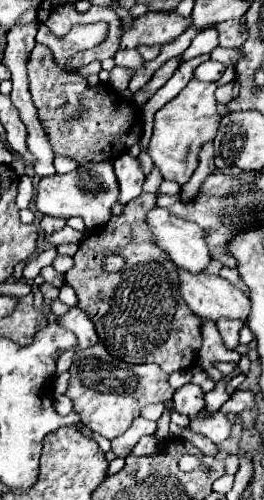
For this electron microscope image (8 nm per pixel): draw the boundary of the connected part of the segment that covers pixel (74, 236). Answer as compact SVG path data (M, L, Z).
M65 226L59 232L53 233L51 235L46 235L46 239L52 243L54 246L59 246L61 244L80 244L83 240L84 233L77 231L69 226Z

